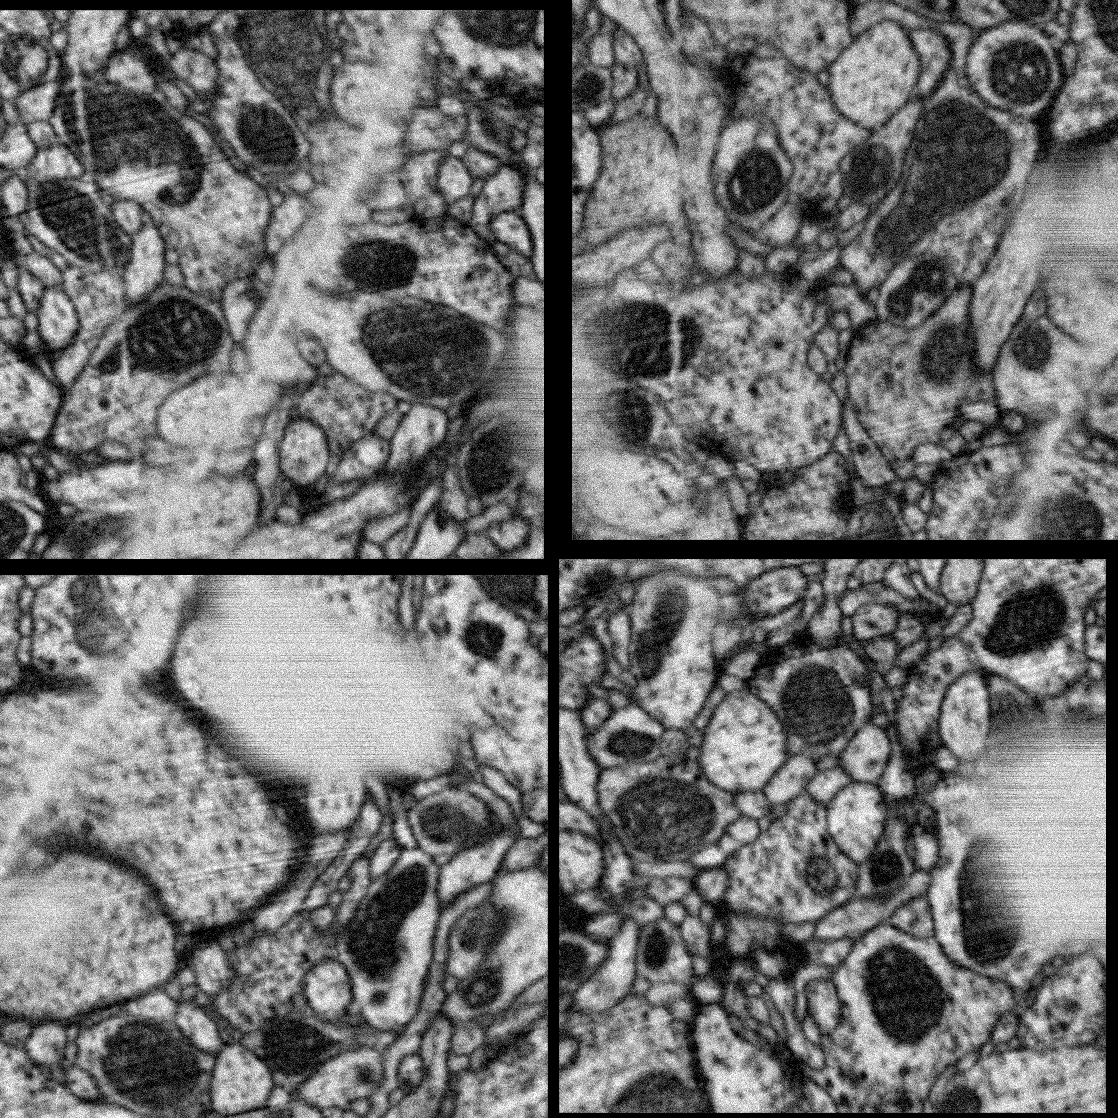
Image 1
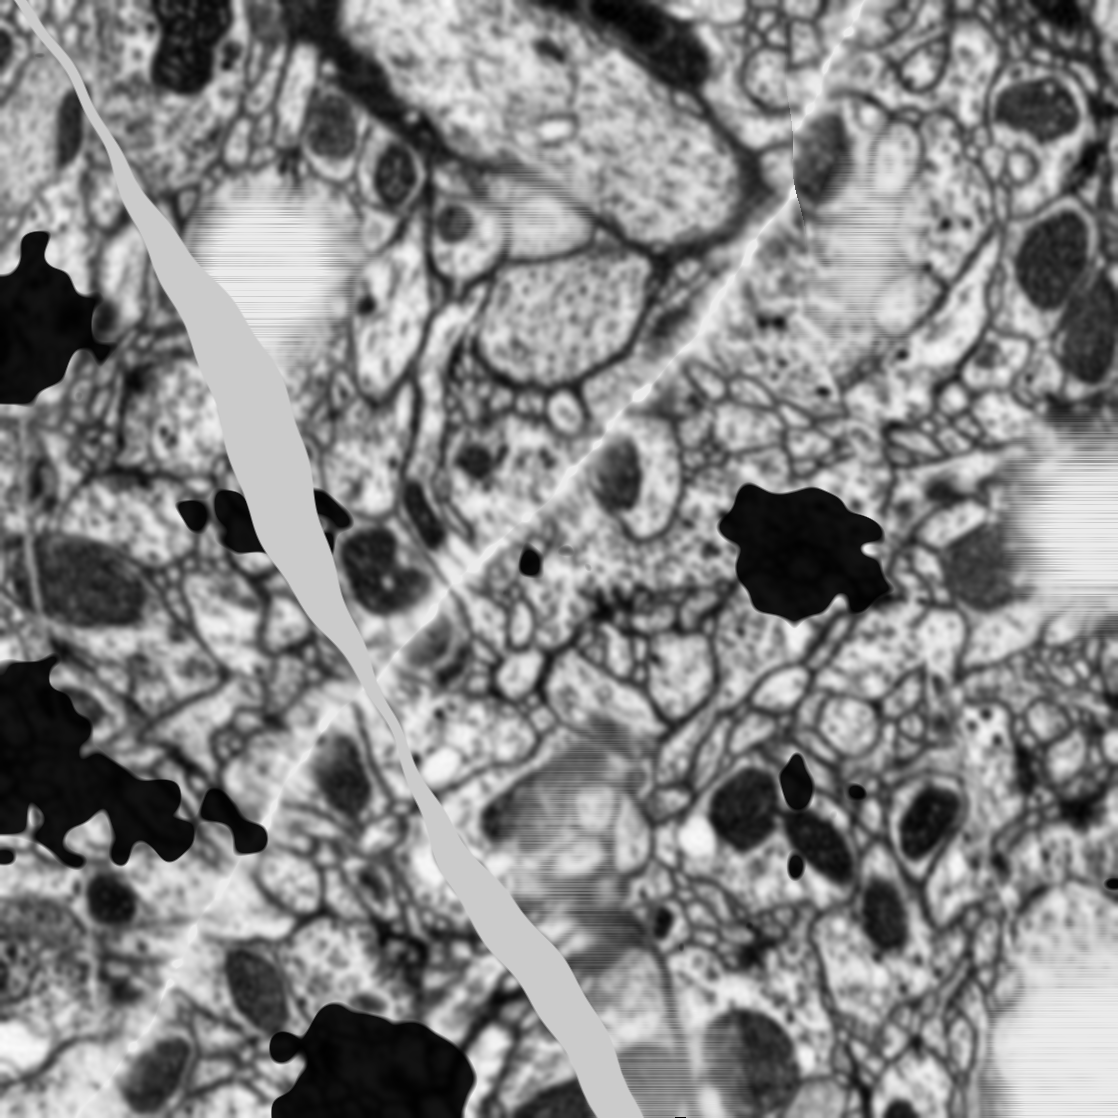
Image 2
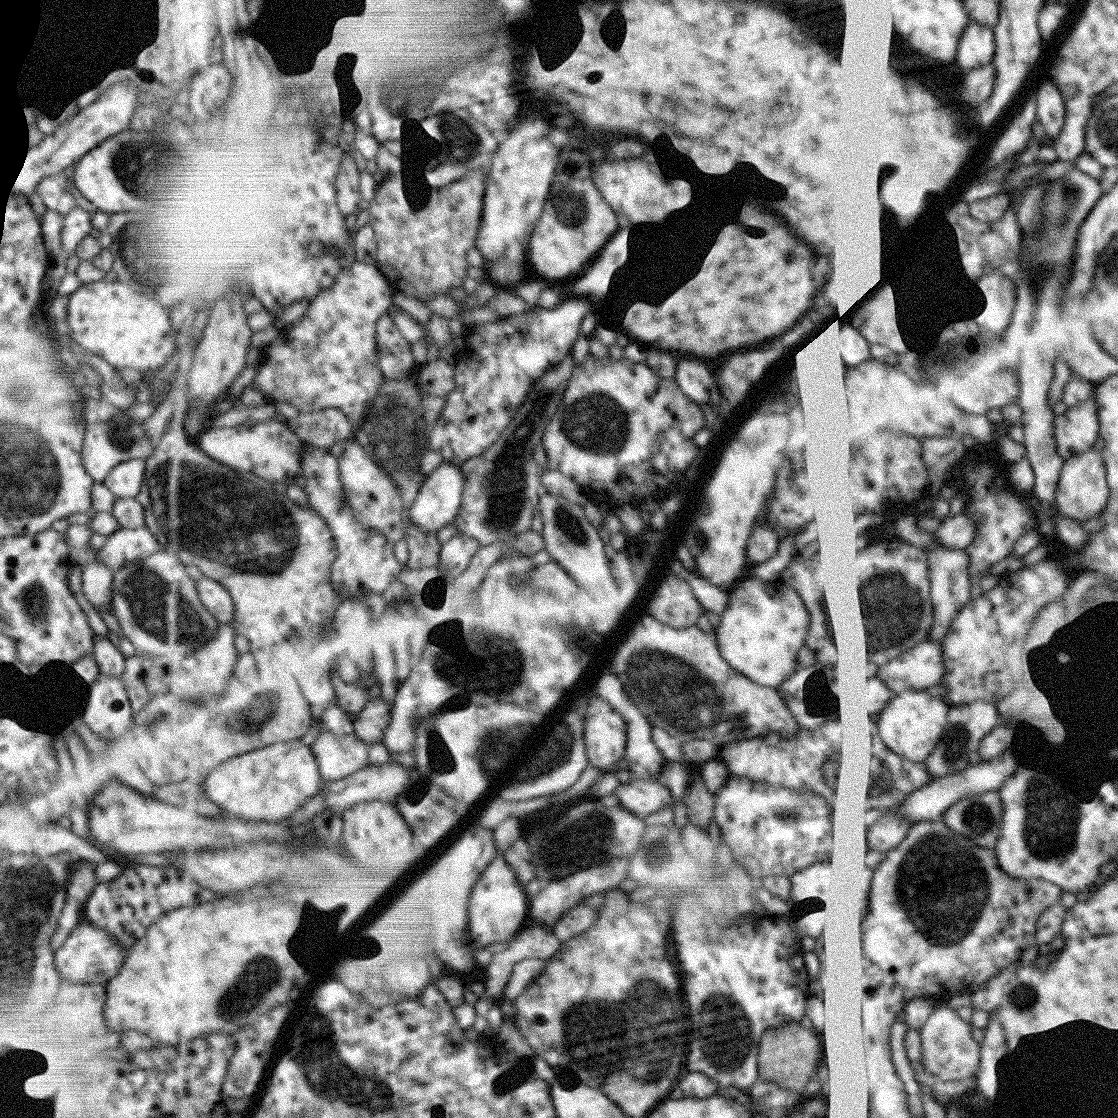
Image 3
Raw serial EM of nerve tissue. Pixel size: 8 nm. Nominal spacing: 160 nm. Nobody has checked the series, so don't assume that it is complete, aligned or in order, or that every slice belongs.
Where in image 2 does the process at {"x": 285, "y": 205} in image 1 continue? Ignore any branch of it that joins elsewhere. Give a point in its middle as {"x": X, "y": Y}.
{"x": 187, "y": 736}

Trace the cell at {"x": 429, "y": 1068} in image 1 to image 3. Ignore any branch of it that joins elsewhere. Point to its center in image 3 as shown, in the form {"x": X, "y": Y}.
{"x": 1076, "y": 429}

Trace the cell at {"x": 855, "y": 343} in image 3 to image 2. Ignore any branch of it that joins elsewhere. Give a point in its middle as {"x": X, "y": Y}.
{"x": 745, "y": 391}

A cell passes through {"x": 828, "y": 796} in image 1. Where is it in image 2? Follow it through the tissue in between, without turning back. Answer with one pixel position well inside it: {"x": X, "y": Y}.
{"x": 758, "y": 726}

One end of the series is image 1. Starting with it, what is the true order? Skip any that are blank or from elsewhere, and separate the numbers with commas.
1, 3, 2

